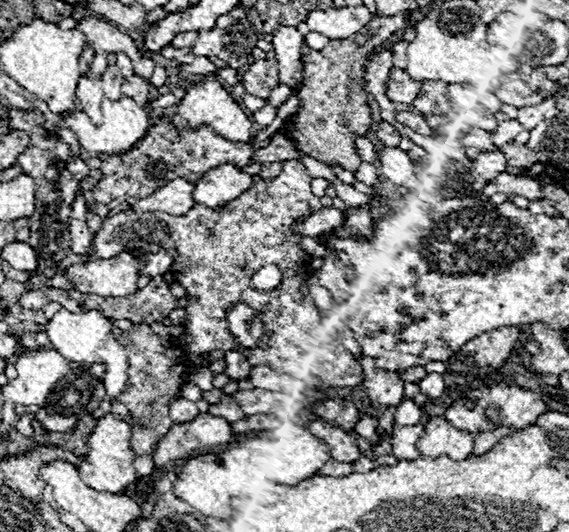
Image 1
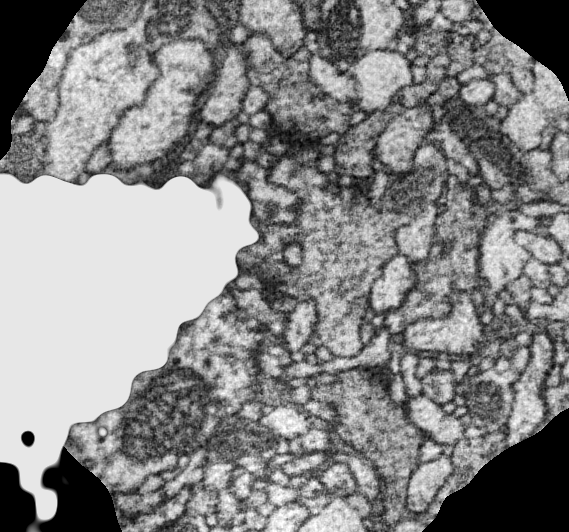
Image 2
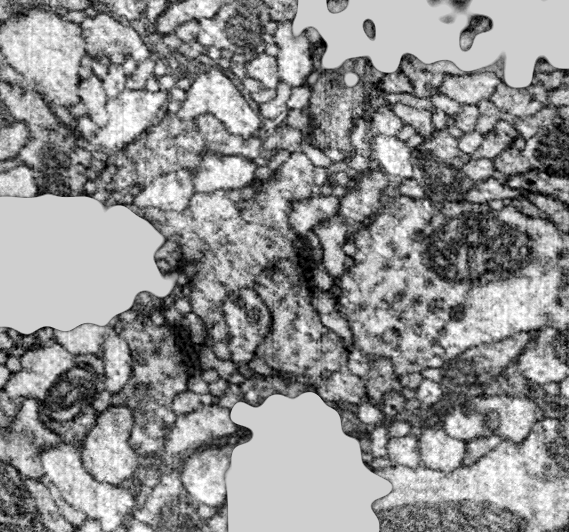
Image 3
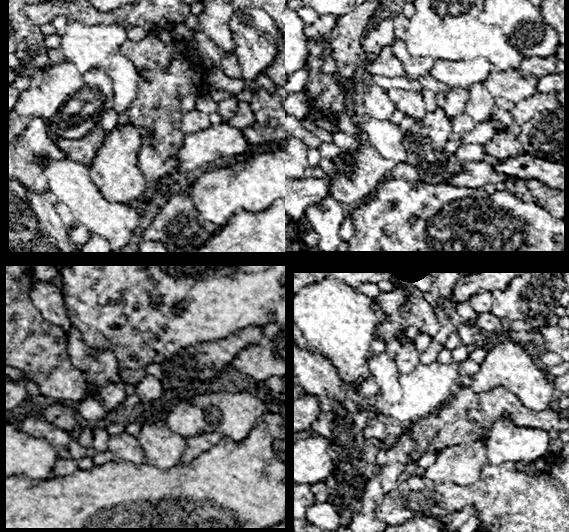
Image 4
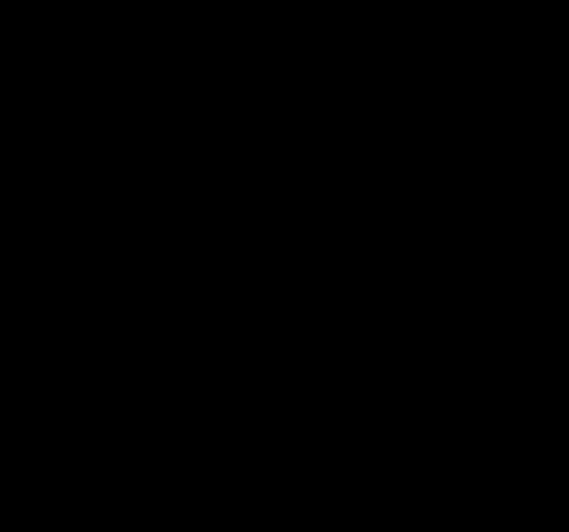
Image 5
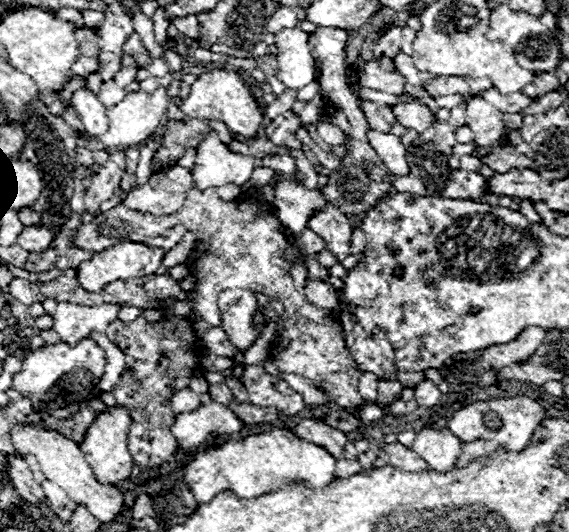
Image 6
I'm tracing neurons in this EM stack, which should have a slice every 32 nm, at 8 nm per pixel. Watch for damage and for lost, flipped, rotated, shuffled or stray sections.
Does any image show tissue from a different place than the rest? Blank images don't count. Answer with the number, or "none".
none

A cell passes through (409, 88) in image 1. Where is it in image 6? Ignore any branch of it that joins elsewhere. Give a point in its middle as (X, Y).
(382, 75)

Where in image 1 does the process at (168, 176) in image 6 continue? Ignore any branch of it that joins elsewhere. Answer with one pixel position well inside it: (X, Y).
(178, 199)

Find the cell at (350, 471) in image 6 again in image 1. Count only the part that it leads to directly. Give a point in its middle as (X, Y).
(333, 468)

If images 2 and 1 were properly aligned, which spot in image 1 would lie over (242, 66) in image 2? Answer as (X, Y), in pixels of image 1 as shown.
(167, 442)

